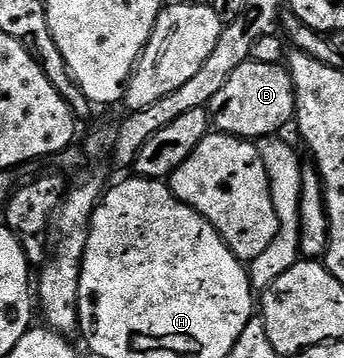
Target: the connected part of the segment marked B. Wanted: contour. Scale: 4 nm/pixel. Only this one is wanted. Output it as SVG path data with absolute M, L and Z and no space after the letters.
M248 60L240 63L236 71L232 71L231 77L224 82L224 87L212 95L208 106L210 124L217 132L229 133L231 137L243 139L261 139L281 134L289 121L295 120L296 95L289 68L285 64L260 63L256 60Z

